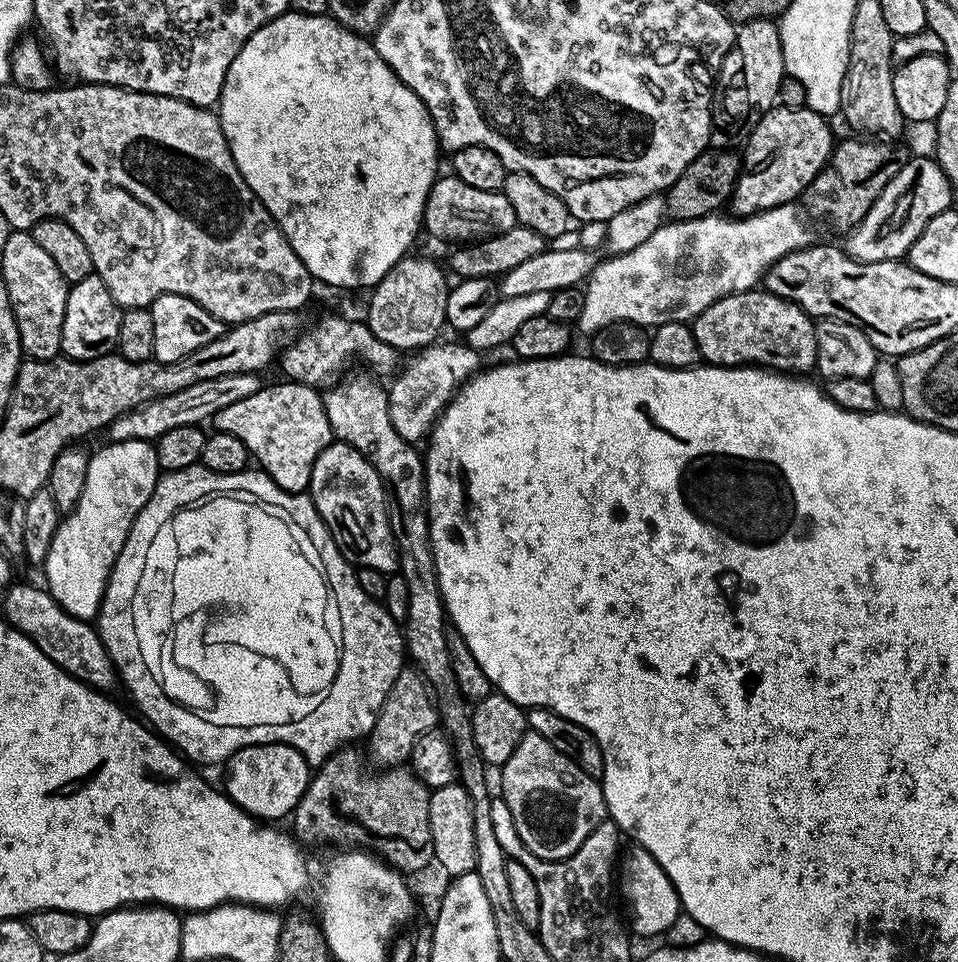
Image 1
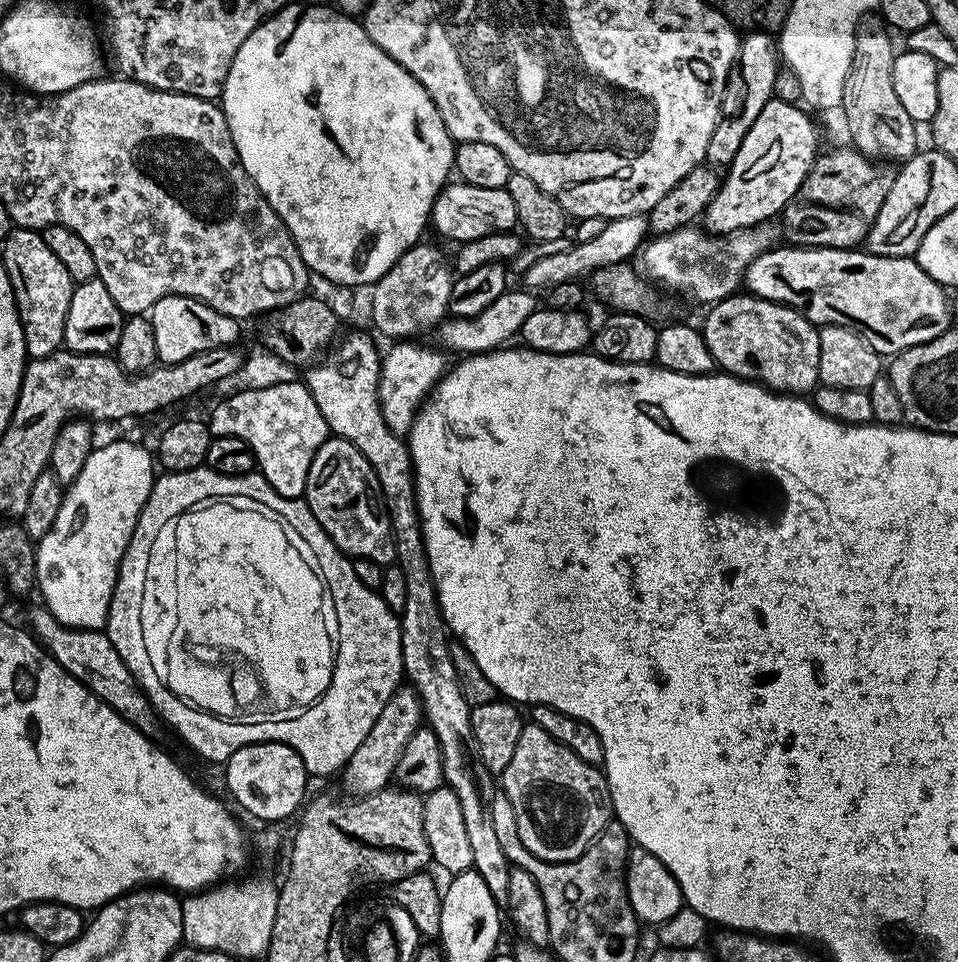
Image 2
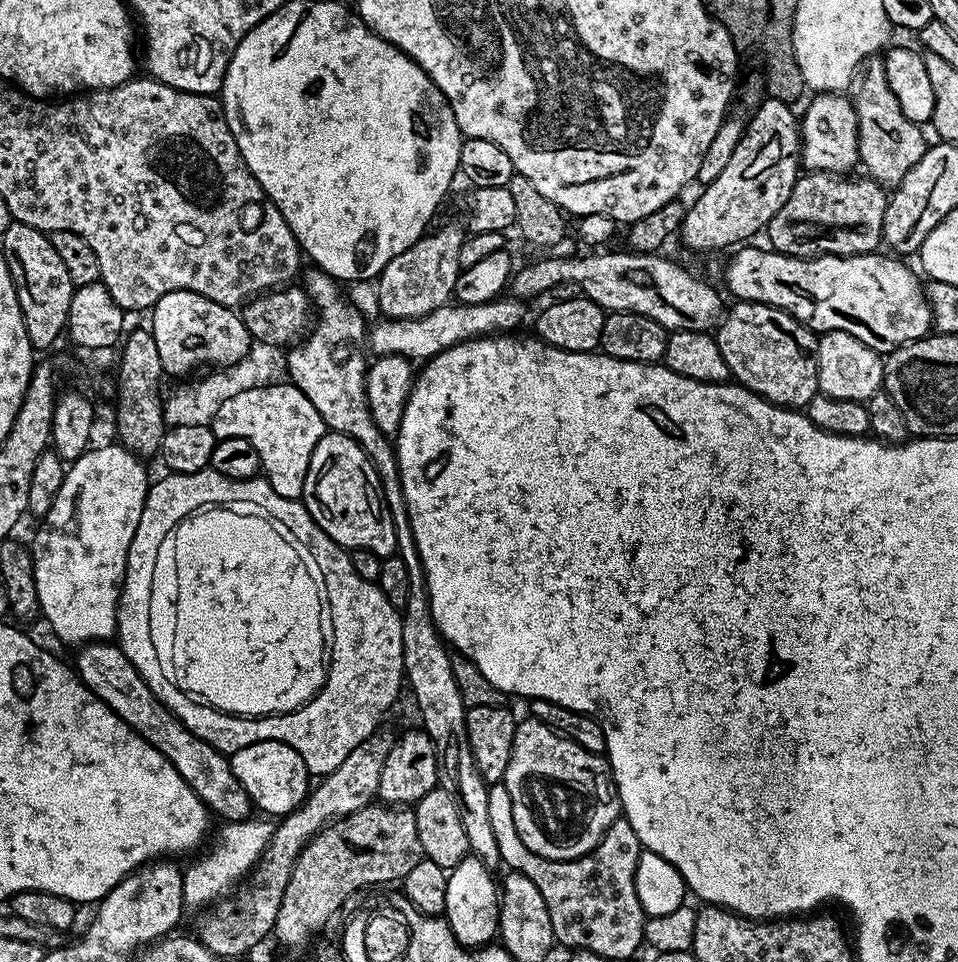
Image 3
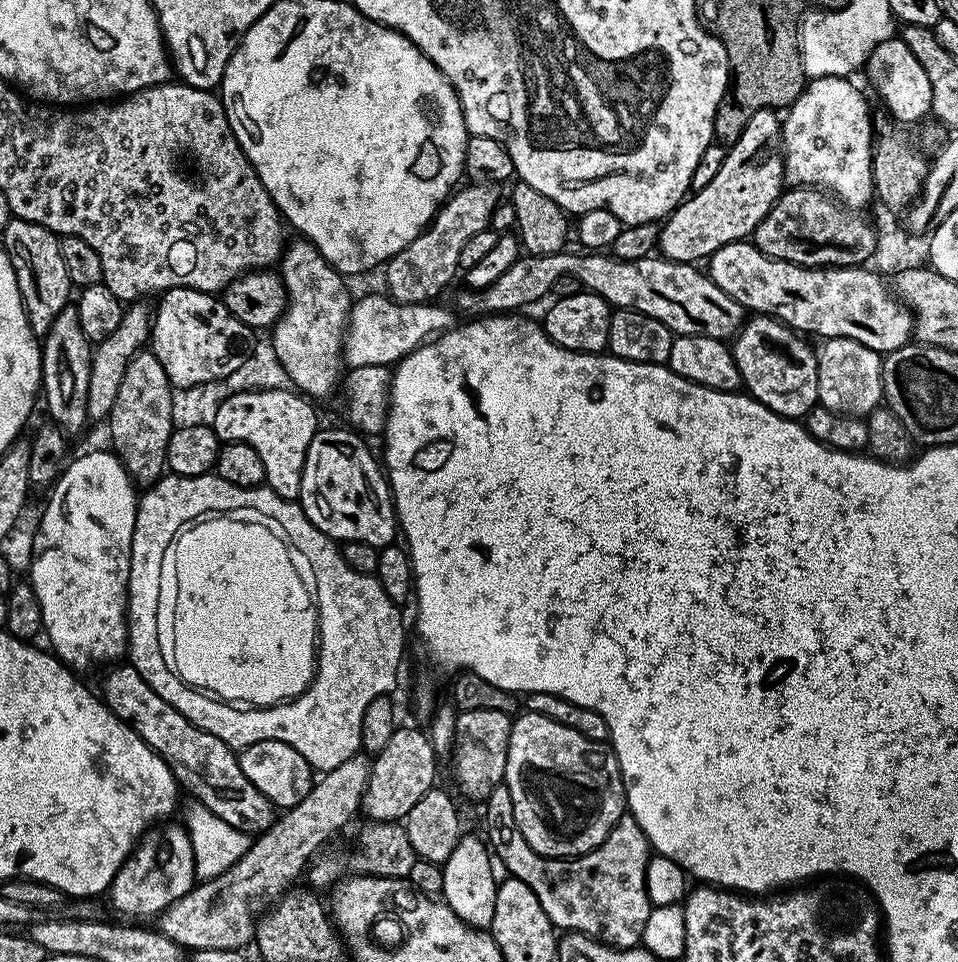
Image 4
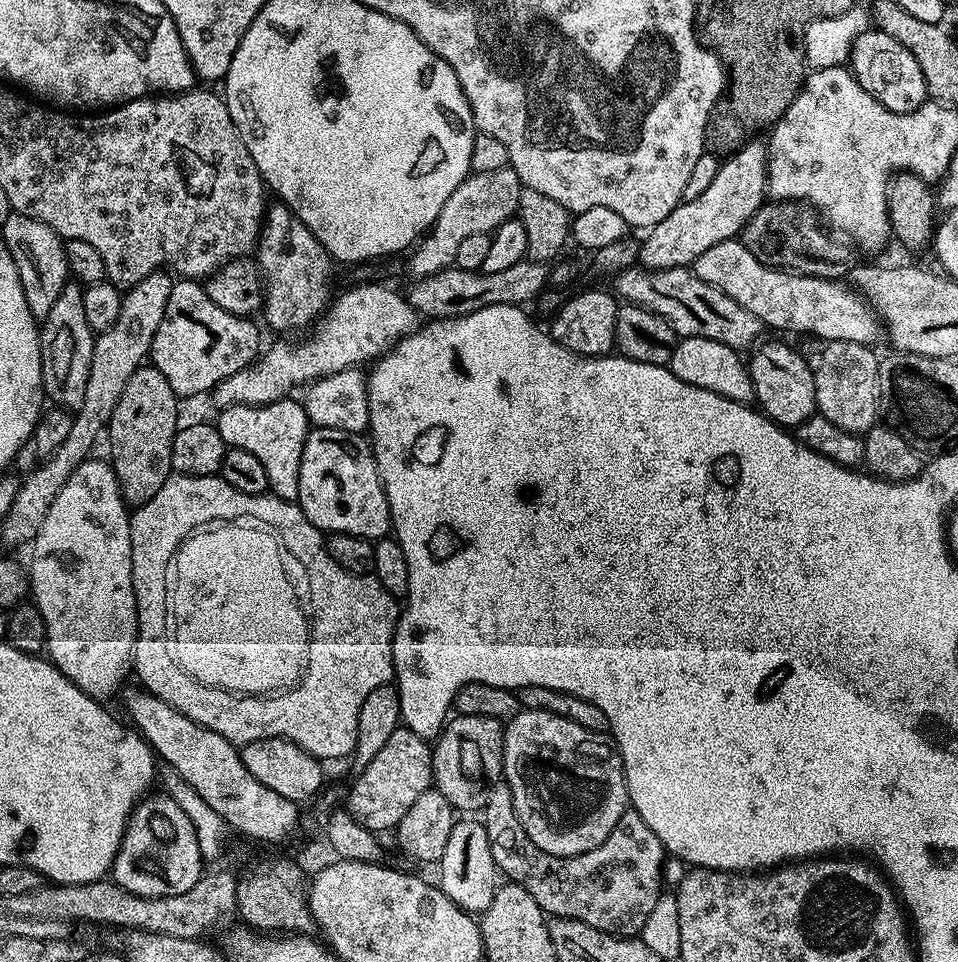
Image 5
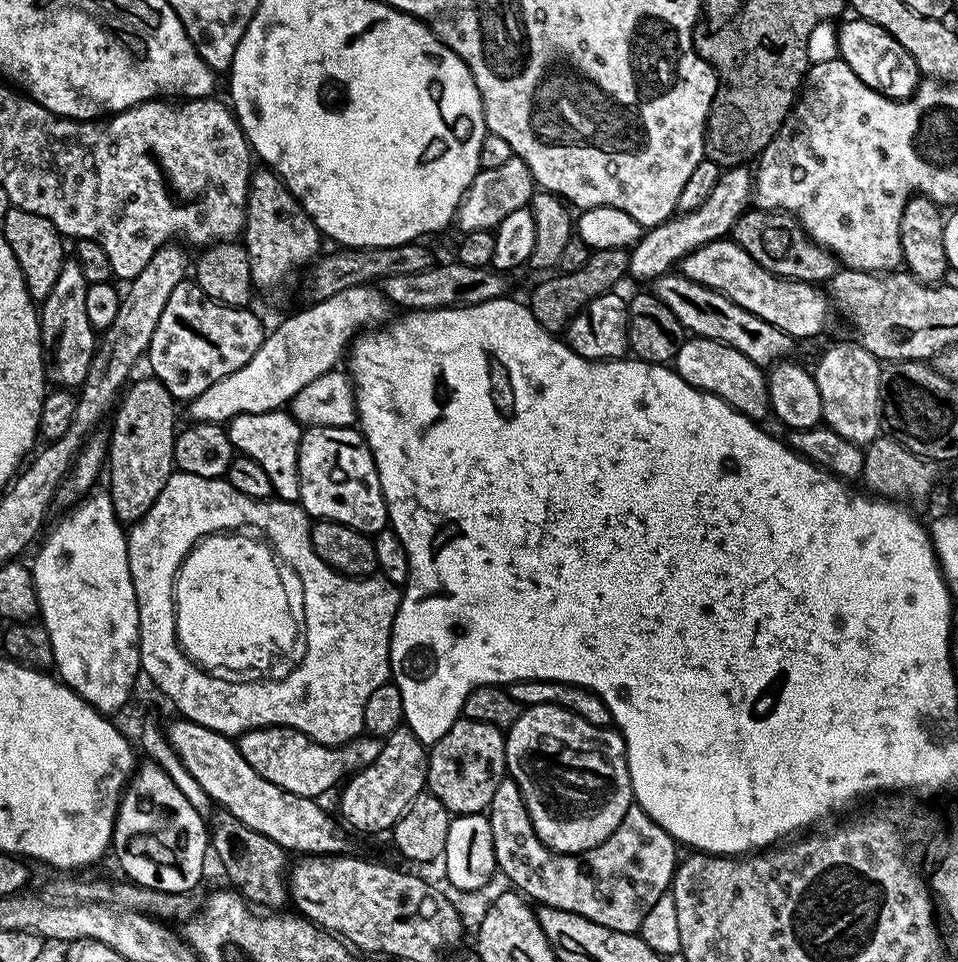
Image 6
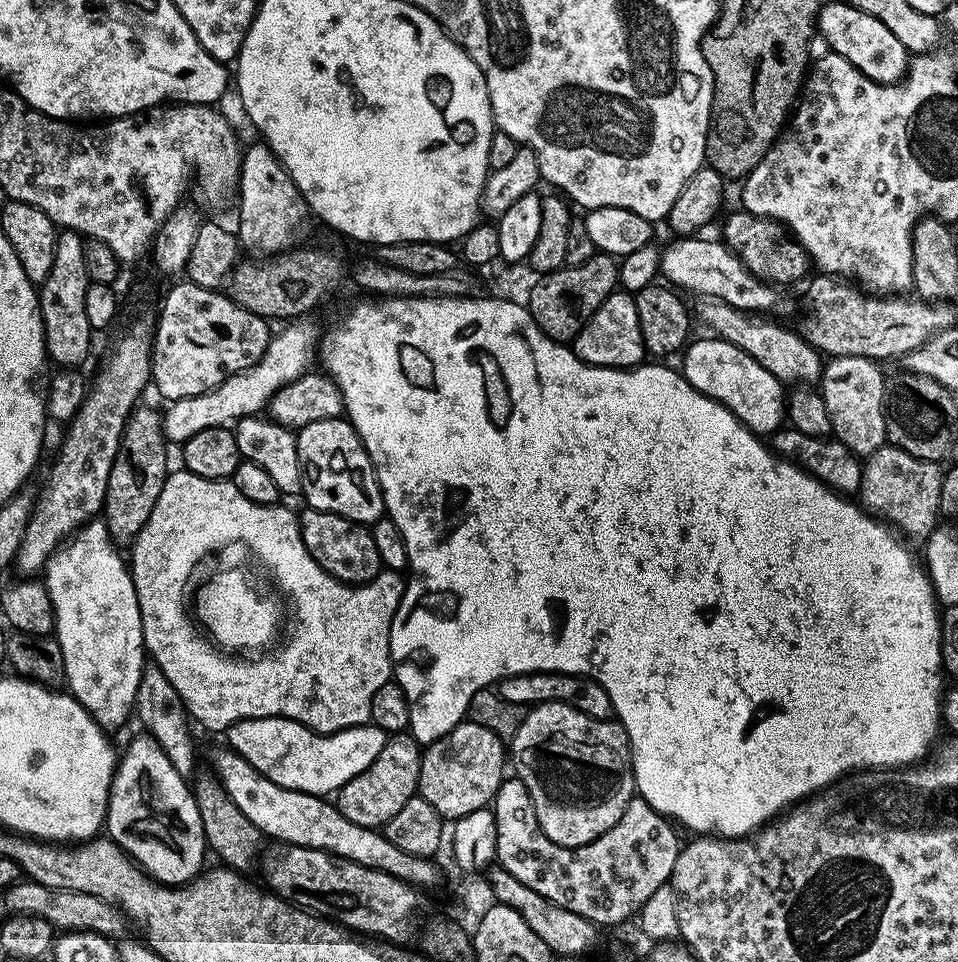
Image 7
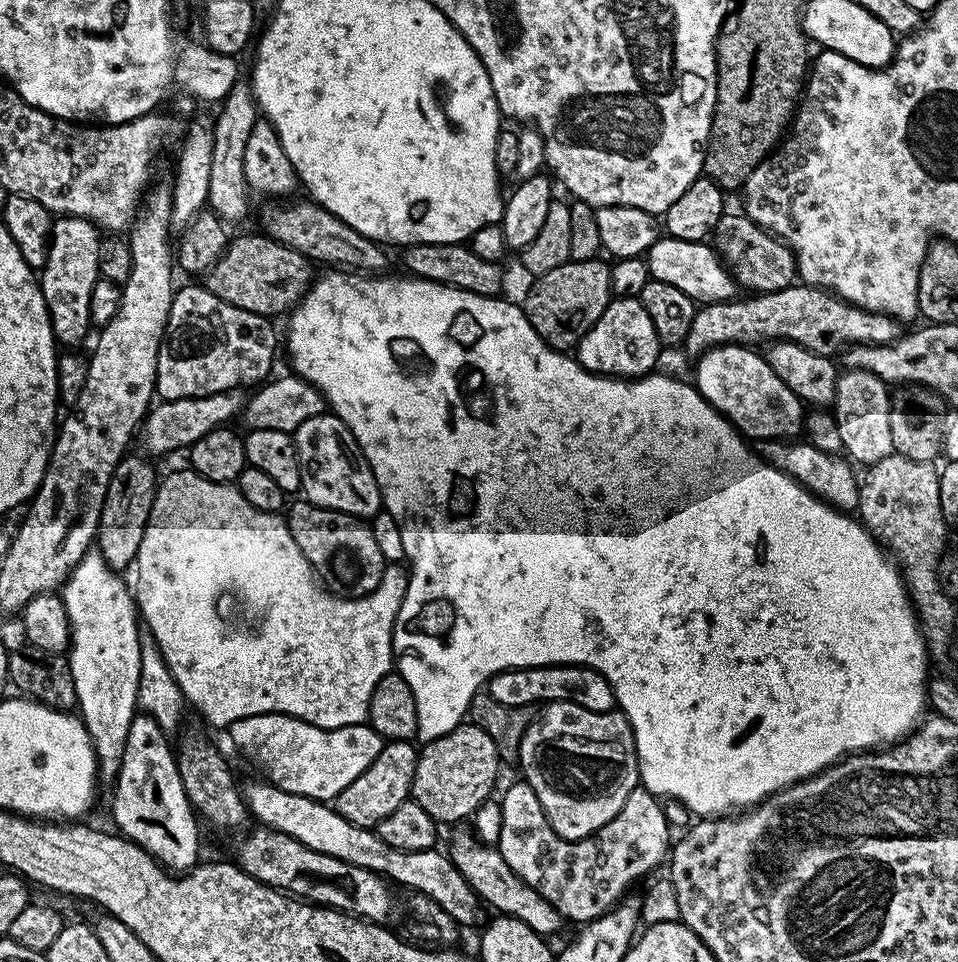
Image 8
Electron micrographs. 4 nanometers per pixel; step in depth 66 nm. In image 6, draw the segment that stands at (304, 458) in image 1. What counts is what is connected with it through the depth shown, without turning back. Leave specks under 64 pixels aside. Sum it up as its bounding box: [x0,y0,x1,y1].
[226,410,302,501]

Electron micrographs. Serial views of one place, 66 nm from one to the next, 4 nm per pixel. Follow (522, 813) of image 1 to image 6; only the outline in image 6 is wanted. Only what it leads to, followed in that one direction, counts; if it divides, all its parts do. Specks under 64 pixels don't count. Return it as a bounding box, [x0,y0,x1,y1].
[504,704,634,854]

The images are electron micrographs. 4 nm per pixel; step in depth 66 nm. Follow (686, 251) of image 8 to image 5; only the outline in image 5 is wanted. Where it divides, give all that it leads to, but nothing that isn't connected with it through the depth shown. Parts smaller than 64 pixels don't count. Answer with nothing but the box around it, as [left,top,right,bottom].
[694,239,882,346]

